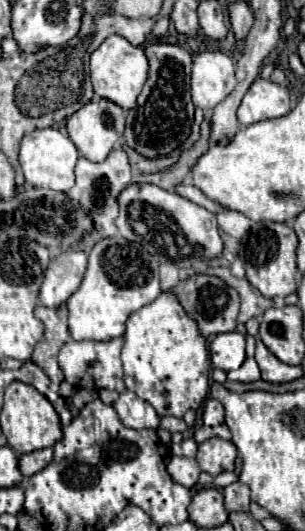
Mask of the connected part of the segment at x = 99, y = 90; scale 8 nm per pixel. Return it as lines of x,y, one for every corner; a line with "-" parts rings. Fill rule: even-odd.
116,34
106,38
100,44
100,48
96,48
90,56
90,80
92,80
94,92
100,98
112,100
114,104
118,104
124,110
134,108
136,98
146,82
146,74
148,74
148,62
146,62
144,48
134,46
126,38
116,36

